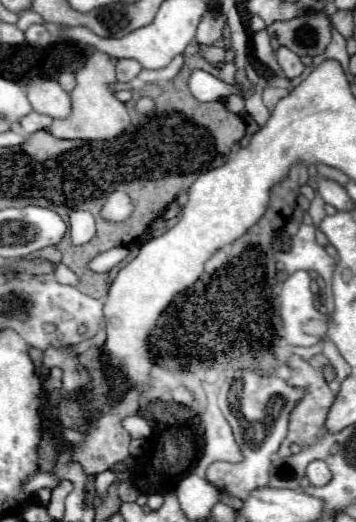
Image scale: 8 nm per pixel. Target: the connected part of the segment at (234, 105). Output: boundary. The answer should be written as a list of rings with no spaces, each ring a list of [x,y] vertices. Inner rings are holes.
[[[232,94],[232,96],[224,98],[224,104],[226,104],[228,110],[232,110],[234,114],[238,114],[238,116],[246,116],[246,110],[244,110],[244,98],[242,98],[242,96]]]

